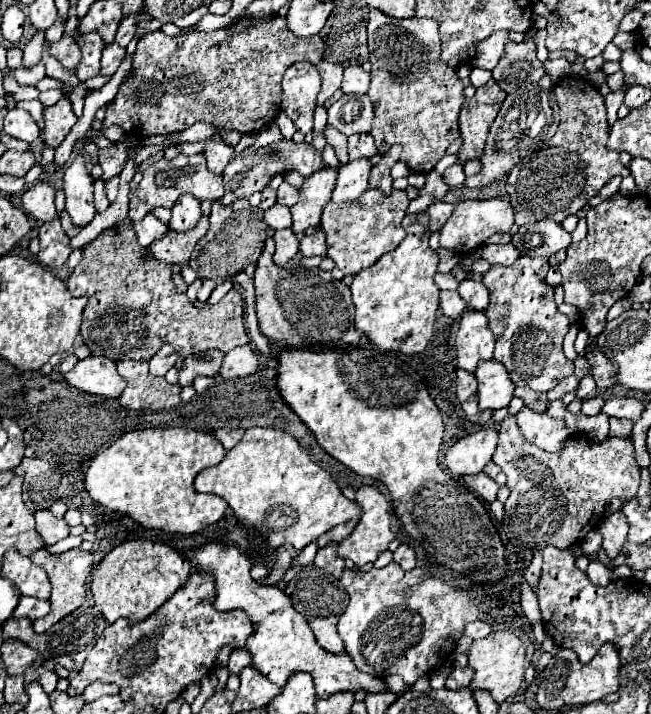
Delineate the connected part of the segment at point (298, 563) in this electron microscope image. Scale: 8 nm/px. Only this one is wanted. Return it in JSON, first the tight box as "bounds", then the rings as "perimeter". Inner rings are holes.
{"bounds":[291,543,317,567],"perimeter":[[[309,543],[295,559],[293,559],[293,563],[291,563],[291,567],[305,567],[305,565],[309,565],[309,563],[313,563],[313,559],[315,559],[315,553],[317,553],[317,543]]]}

